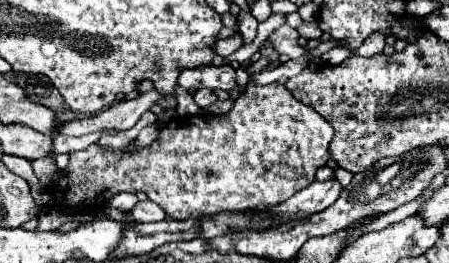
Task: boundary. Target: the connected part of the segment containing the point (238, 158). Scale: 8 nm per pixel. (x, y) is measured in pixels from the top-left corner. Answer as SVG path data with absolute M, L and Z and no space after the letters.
M271 83L271 85L247 85L243 95L239 95L235 99L235 105L229 113L225 115L195 115L195 117L175 117L171 121L167 121L163 125L163 129L159 131L159 137L149 145L139 149L133 155L127 155L125 149L121 151L113 151L113 149L103 149L97 145L89 145L83 151L73 151L71 161L67 165L67 169L63 171L63 185L57 189L57 185L53 185L51 195L55 199L55 203L59 203L65 209L99 209L99 205L103 205L107 199L111 199L115 193L119 191L143 191L147 193L147 197L151 201L155 201L171 219L189 219L189 217L201 217L201 215L211 215L215 211L225 211L225 209L251 209L251 207L261 207L261 205L277 205L287 201L291 195L295 195L295 191L301 191L303 187L307 187L313 179L315 179L315 171L319 167L323 167L329 161L329 141L333 139L333 127L331 123L327 123L327 119L323 119L323 115L319 115L313 107L303 105L301 101L297 101L281 83Z

